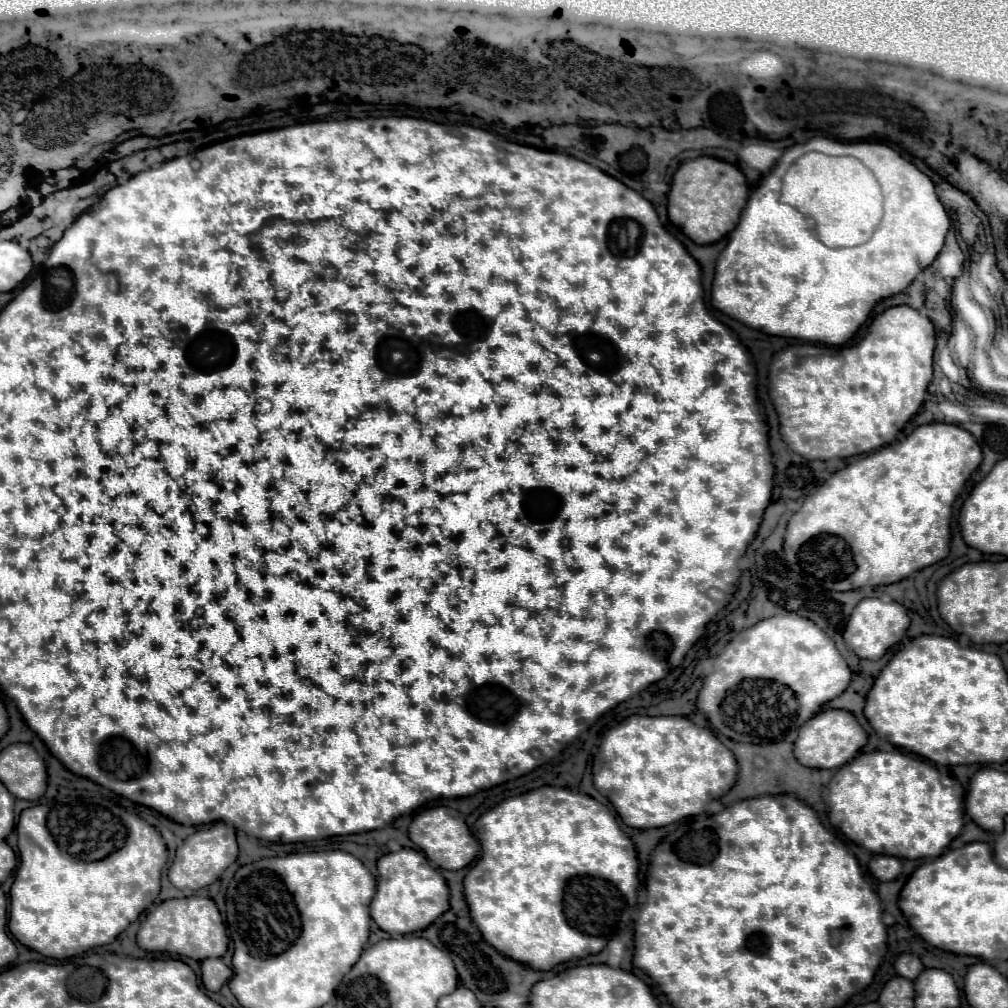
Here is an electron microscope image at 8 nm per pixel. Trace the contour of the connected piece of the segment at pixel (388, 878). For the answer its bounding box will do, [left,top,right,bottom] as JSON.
[370,849,448,935]

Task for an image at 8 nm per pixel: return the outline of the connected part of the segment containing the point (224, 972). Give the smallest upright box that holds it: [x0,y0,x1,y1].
[202,959,232,991]

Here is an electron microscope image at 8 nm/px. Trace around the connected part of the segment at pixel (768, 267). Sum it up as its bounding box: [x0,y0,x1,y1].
[710,137,950,345]

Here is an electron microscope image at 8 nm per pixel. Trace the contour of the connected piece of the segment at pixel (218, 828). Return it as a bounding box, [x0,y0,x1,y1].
[168,823,238,889]

